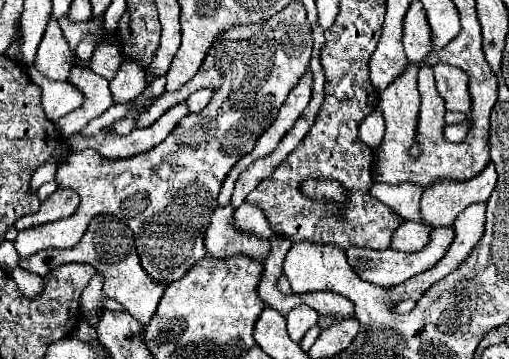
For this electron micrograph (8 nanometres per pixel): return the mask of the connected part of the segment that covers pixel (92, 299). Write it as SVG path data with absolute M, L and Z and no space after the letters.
M97 273L91 283L85 287L81 299L79 299L81 311L87 315L99 307L103 307L112 311L123 311L124 307L116 301L109 299L103 295L103 275Z

